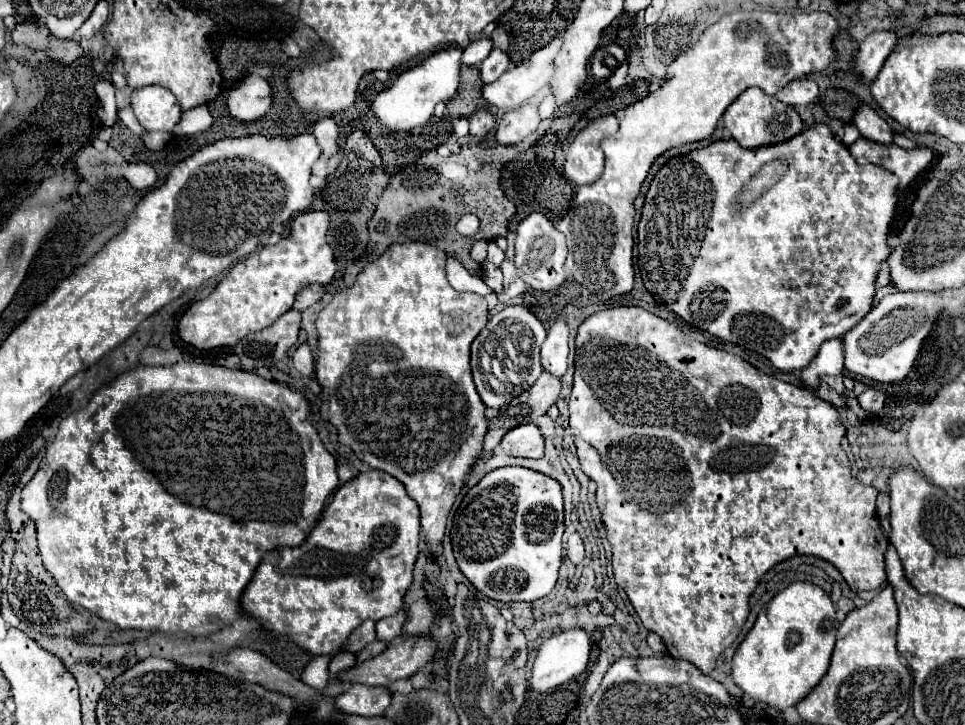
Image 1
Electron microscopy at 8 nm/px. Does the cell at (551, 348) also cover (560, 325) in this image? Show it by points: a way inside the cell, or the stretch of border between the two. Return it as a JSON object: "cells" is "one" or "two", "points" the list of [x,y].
{"cells":"one","points":[[555,337]]}

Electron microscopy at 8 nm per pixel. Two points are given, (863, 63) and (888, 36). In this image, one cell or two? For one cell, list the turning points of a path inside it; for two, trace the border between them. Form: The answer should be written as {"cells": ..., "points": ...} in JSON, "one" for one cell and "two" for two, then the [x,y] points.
{"cells":"one","points":[[865,64],[883,50]]}

